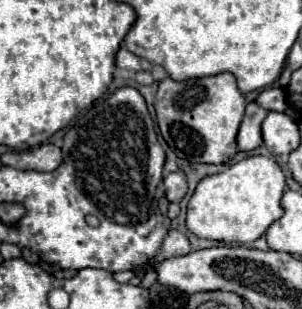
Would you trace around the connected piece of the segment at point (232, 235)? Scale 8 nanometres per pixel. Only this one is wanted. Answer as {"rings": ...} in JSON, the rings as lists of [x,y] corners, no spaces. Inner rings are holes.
{"rings":[[[256,155],[256,157],[246,157],[238,161],[236,165],[231,165],[216,175],[204,177],[198,187],[194,189],[190,201],[188,201],[188,215],[186,215],[186,225],[196,237],[212,239],[212,241],[224,241],[224,243],[252,243],[260,235],[266,233],[266,229],[278,221],[284,213],[282,209],[282,193],[286,189],[286,177],[280,165],[266,155]]]}

